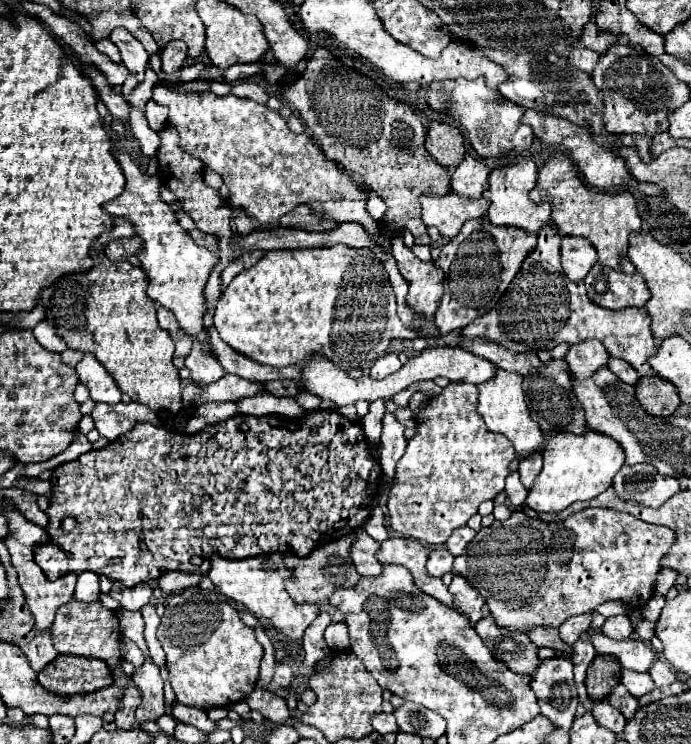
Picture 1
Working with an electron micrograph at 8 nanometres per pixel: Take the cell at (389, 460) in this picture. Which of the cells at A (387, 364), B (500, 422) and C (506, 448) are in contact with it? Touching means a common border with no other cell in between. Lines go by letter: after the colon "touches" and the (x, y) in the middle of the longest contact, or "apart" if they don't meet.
A: apart
B: apart
C: touches (399, 459)

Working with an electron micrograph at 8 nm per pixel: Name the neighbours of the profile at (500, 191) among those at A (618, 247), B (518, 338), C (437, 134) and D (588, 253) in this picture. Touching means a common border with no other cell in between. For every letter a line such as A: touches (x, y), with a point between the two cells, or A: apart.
A: touches (540, 202)
B: touches (545, 226)
C: apart
D: apart

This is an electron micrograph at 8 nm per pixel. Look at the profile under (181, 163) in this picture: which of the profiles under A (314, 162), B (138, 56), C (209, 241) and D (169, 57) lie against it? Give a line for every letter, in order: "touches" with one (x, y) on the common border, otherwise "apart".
A: touches (182, 148)
B: apart
C: touches (208, 232)
D: apart

